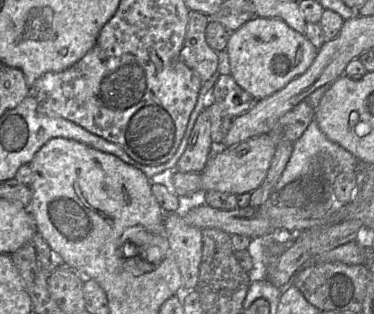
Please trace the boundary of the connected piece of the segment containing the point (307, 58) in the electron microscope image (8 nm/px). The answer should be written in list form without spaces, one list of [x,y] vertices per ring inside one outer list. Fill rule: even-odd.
[[[256,16],[230,34],[225,52],[235,82],[255,100],[260,100],[303,74],[313,63],[318,49],[283,20]]]

